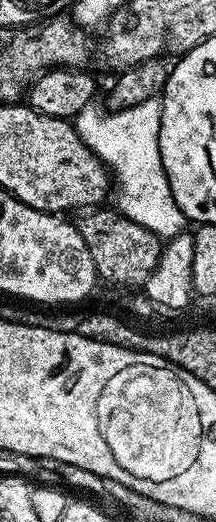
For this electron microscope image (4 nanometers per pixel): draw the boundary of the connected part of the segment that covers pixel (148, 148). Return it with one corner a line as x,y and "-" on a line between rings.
151,98
146,100
146,104
138,104
134,108
126,108
125,110
113,109
111,113
107,114
106,111
99,110
96,104
89,104
81,114
76,115
74,125
80,138
108,167
111,177
114,179
114,198
116,194
117,202
115,205
118,207
119,213
123,214
125,218
142,224
142,228
154,232
162,240
171,240
176,234
185,233
186,219
170,192
170,184
166,172
162,168
162,156
158,148
158,136
160,135
159,101

